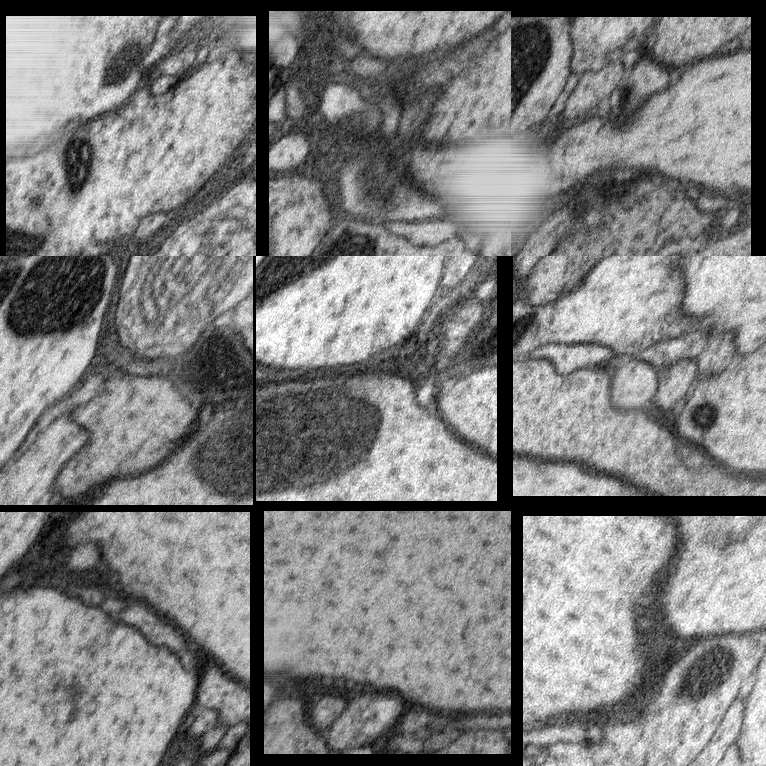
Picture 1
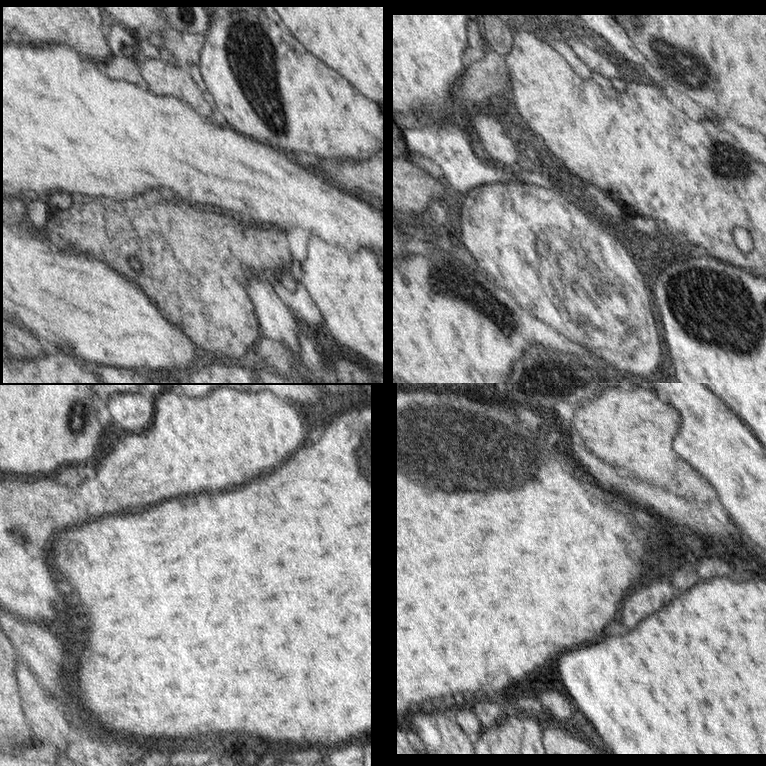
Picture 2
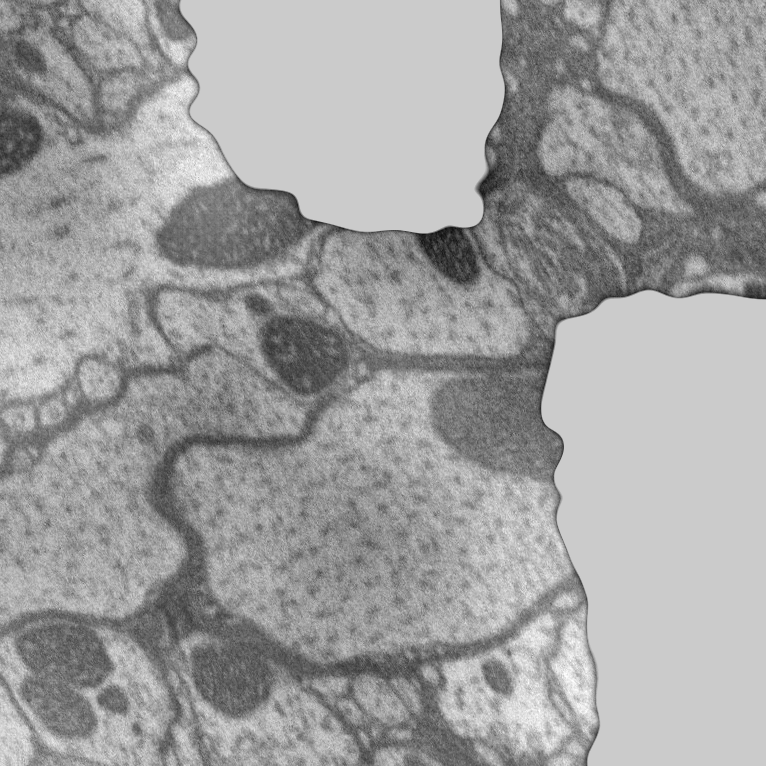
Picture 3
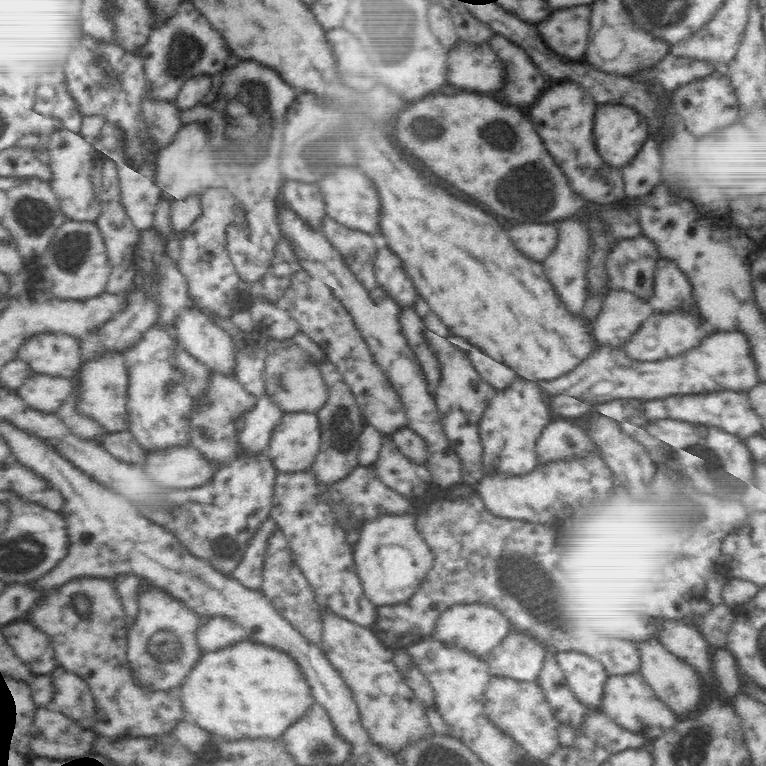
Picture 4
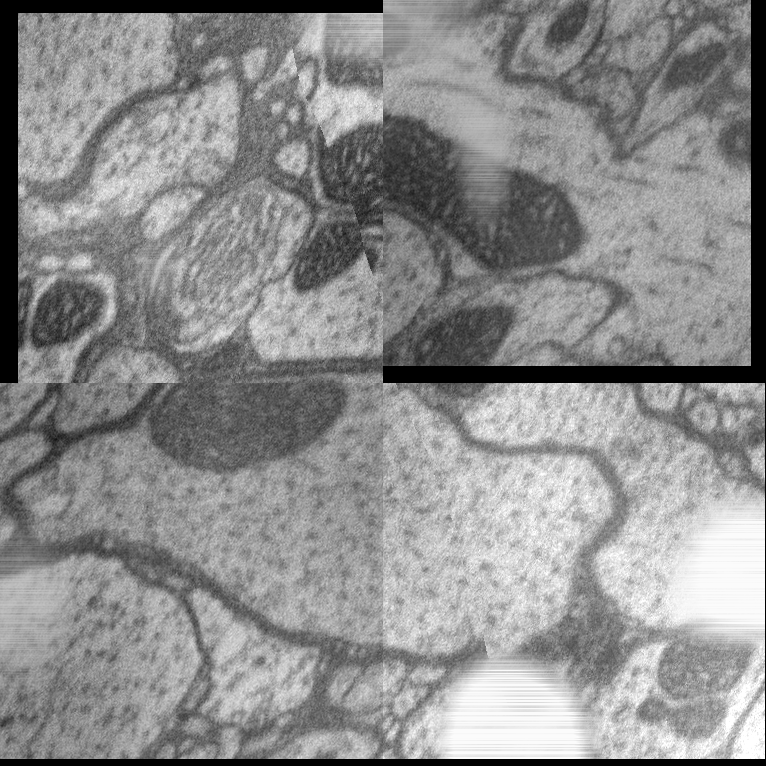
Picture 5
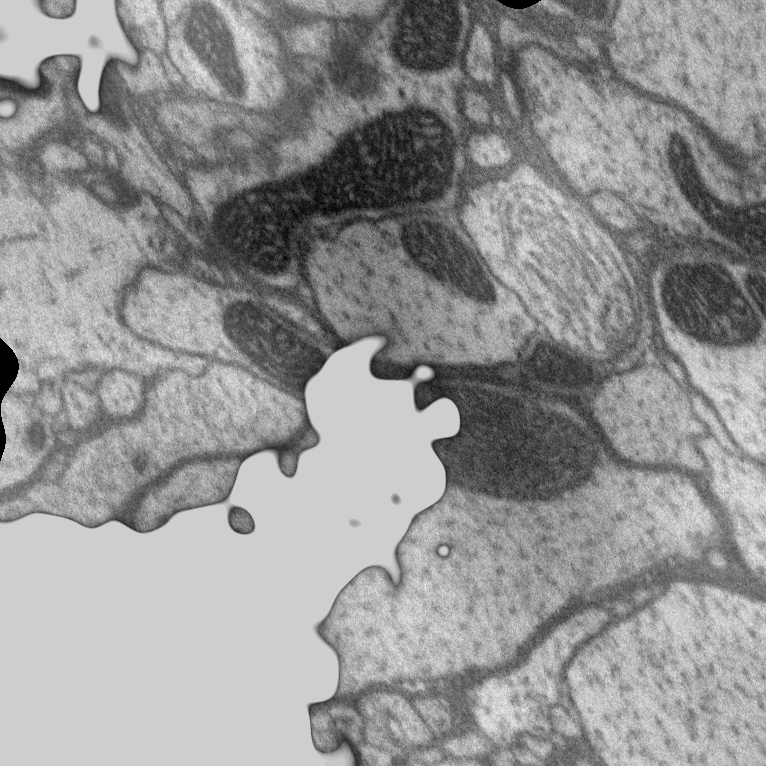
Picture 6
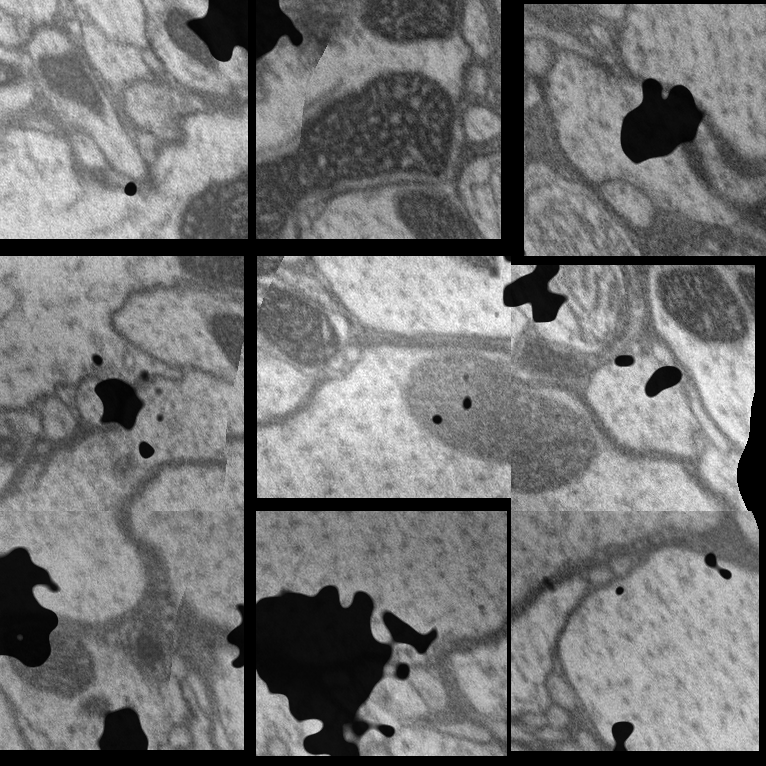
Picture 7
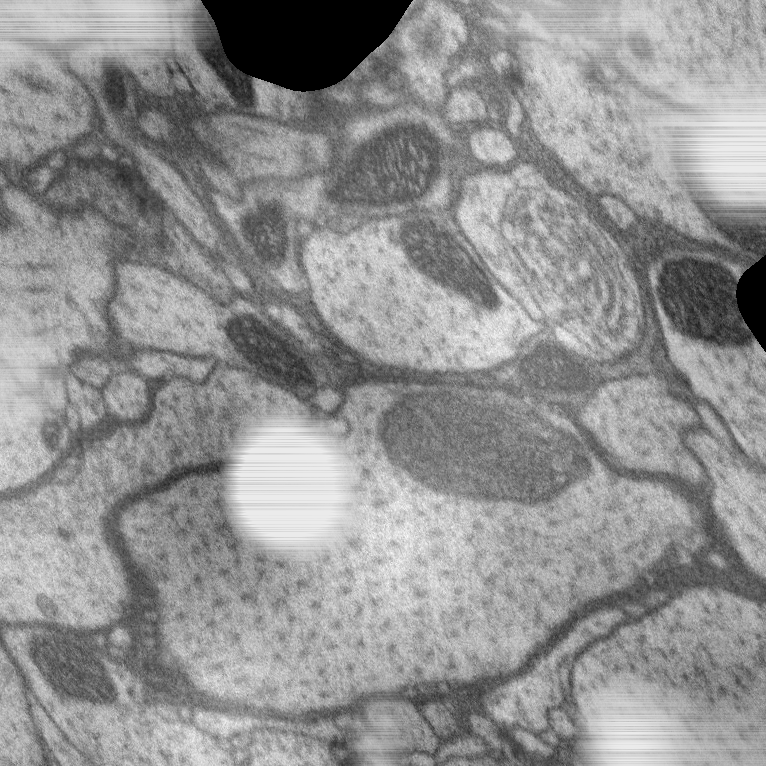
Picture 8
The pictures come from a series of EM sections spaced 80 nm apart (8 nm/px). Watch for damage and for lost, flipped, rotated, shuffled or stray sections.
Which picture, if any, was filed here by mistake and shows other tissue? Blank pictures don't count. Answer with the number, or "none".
4

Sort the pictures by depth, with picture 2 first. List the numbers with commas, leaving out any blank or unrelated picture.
2, 1, 8, 6, 7, 5, 3

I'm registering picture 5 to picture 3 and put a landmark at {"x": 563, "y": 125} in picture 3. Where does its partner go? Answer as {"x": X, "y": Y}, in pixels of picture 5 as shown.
{"x": 215, "y": 126}

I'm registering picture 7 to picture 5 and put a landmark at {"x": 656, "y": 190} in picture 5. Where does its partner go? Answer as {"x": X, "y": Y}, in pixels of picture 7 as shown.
{"x": 85, "y": 192}

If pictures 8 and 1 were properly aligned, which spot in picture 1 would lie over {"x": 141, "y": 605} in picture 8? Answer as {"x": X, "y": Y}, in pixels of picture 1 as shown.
{"x": 635, "y": 610}

